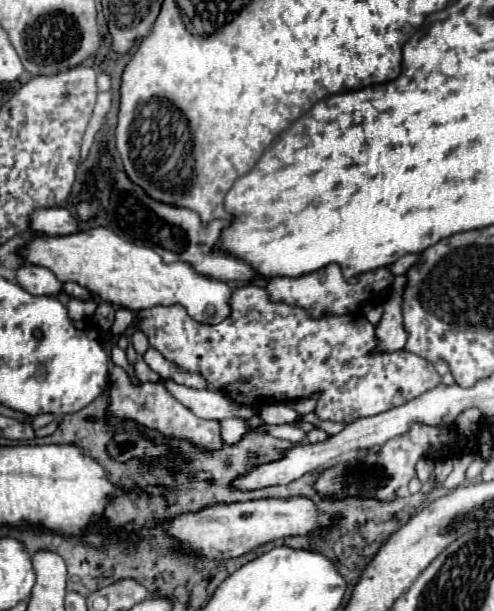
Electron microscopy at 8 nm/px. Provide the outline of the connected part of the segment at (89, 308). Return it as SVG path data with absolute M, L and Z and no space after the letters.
M61 293L57 299L67 307L67 311L69 311L69 315L71 315L73 321L87 319L87 317L91 317L91 315L95 313L95 309L97 309L97 303L95 303L95 301L81 301L81 299L73 299L73 297L65 295L65 293Z

